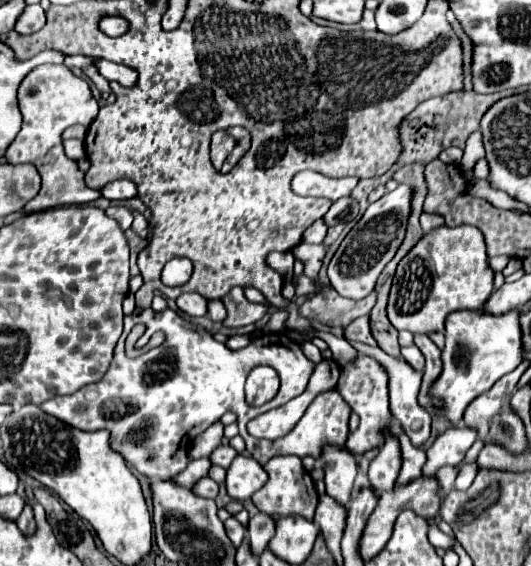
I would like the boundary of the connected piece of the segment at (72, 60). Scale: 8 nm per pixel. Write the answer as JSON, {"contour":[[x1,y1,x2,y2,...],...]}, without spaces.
{"contour":[[69,55,65,57,64,64,70,68,79,68,82,69,85,66,88,66,93,63,93,59,87,56,82,55]]}

